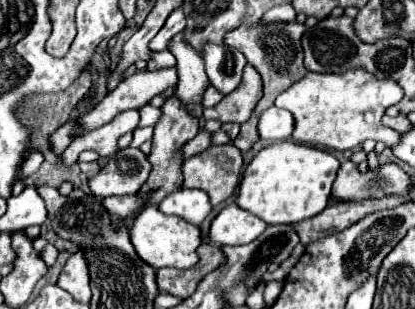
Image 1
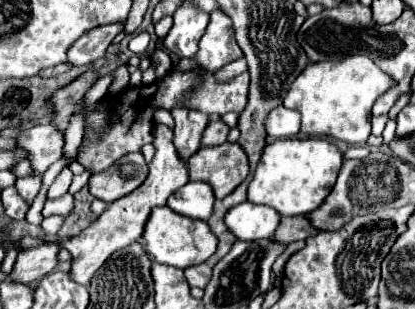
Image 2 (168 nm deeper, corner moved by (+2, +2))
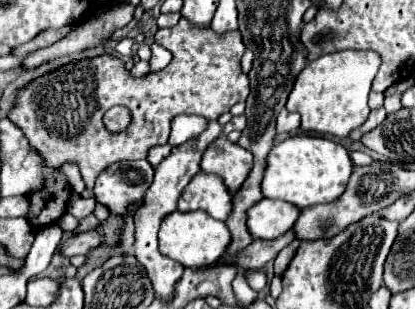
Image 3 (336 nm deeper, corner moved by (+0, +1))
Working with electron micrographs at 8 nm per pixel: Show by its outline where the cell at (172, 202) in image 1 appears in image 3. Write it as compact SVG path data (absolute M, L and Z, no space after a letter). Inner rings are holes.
M199 172L179 196L177 210L179 212L203 210L215 220L227 220L231 212L231 194L215 174Z

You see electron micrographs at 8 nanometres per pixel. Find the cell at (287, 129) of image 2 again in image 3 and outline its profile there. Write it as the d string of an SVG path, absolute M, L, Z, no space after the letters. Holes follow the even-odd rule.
M283 108L283 112L279 112L279 116L277 116L277 134L293 132L297 128L299 128L299 116Z

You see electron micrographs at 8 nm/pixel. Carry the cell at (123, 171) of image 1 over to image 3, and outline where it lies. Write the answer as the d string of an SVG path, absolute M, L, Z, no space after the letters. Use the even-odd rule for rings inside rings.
M147 160L111 164L95 182L95 198L113 214L125 212L127 204L143 200L153 180L153 168Z

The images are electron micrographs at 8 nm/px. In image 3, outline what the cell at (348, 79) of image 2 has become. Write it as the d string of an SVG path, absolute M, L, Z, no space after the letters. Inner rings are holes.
M343 50L325 54L303 68L287 100L287 110L301 114L301 130L347 138L369 116L369 90L381 66L381 56L373 50Z

